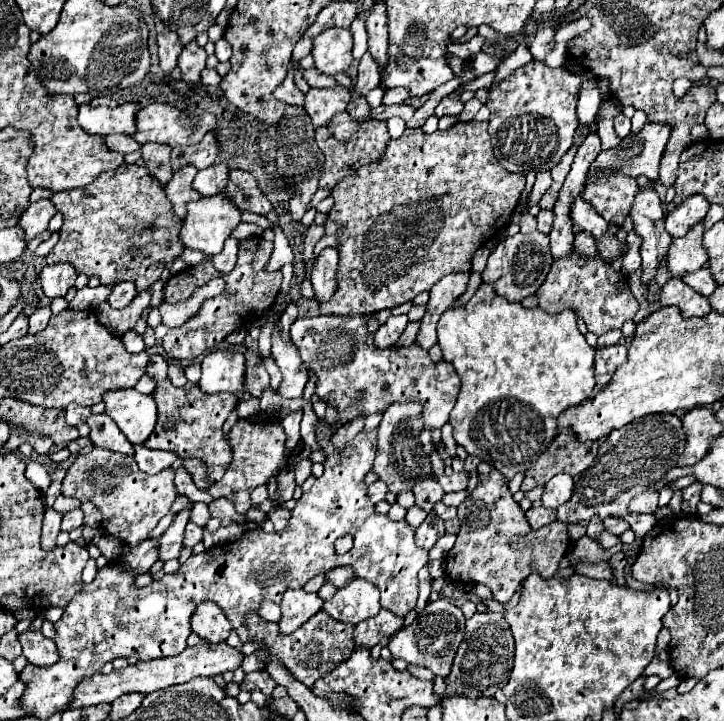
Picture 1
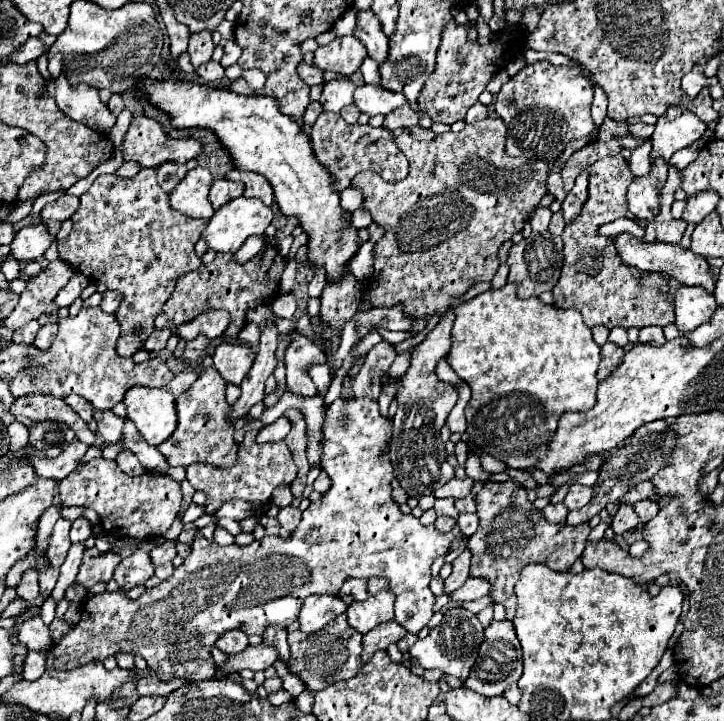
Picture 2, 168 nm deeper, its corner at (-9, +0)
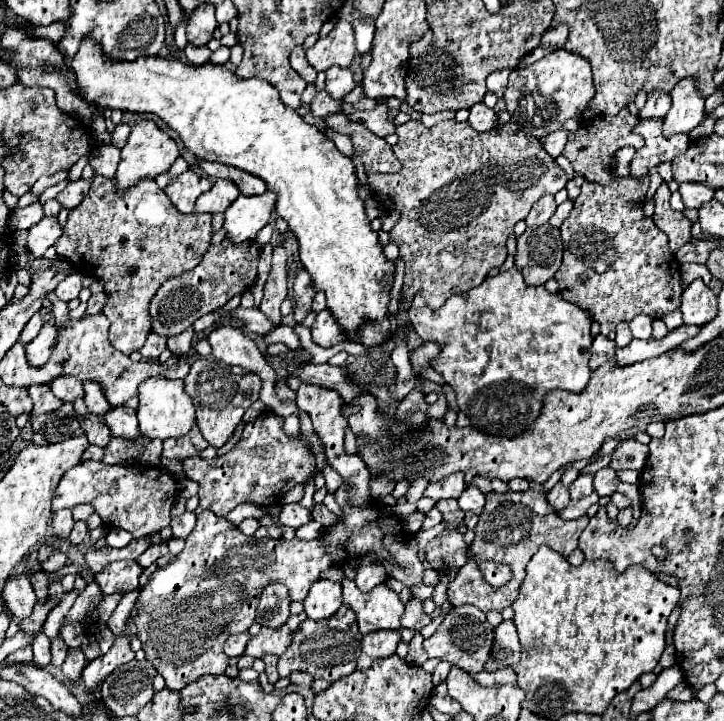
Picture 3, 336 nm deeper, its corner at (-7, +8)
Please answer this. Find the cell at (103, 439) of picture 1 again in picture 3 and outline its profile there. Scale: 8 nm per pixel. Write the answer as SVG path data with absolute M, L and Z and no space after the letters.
M92 381L84 385L84 391L86 391L84 403L86 403L86 407L88 407L88 411L90 411L92 415L104 417L104 415L112 409L112 407L108 405L108 401L102 397L102 389L98 389L98 385L94 385Z

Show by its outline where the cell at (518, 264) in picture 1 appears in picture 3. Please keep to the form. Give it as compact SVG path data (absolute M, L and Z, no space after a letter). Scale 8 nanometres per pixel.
M544 223L540 227L526 227L526 231L516 237L516 267L522 271L526 285L544 285L560 269L560 261L560 229Z

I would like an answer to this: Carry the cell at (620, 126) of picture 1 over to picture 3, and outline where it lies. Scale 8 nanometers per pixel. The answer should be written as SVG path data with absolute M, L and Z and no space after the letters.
M652 93L644 109L638 113L640 119L662 119L670 109L670 95L668 93Z

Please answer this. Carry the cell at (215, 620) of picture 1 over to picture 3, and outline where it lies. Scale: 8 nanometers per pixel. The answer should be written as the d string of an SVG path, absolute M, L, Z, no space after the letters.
M242 633L242 635L232 635L226 643L224 643L224 653L228 657L238 657L238 655L244 655L244 647L250 639L250 633Z

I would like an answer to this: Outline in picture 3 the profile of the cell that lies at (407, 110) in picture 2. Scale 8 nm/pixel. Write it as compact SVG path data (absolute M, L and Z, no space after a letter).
M376 105L372 111L356 111L350 115L350 119L364 123L378 137L386 137L396 131L396 119L390 117L388 105Z

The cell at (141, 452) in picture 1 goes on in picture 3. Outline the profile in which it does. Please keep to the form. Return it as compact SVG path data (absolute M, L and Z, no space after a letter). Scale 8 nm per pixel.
M112 407L112 411L106 413L104 423L112 431L112 437L122 437L122 439L130 439L130 441L138 441L140 439L138 419L136 419L136 411L134 409Z

